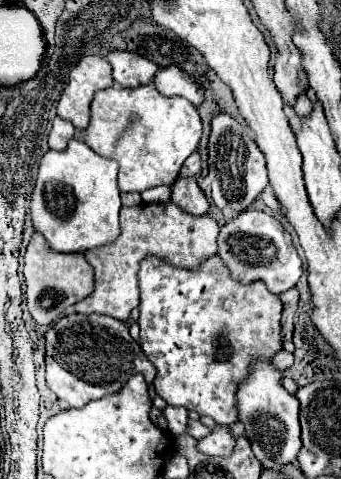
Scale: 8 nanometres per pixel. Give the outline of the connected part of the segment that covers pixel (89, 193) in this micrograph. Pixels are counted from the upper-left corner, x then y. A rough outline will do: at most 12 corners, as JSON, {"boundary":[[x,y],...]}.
{"boundary":[[72,138],[40,160],[34,230],[52,250],[116,242],[118,164]]}

